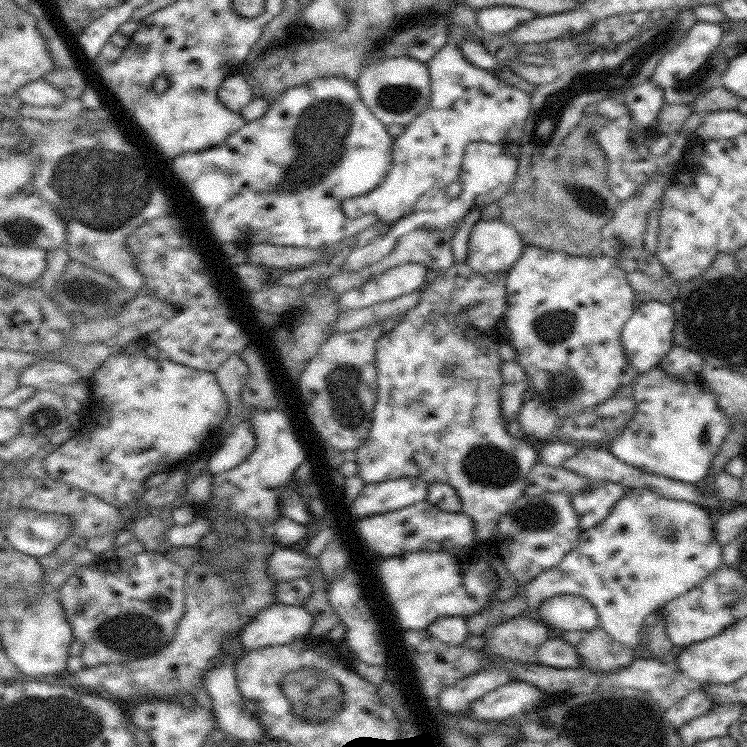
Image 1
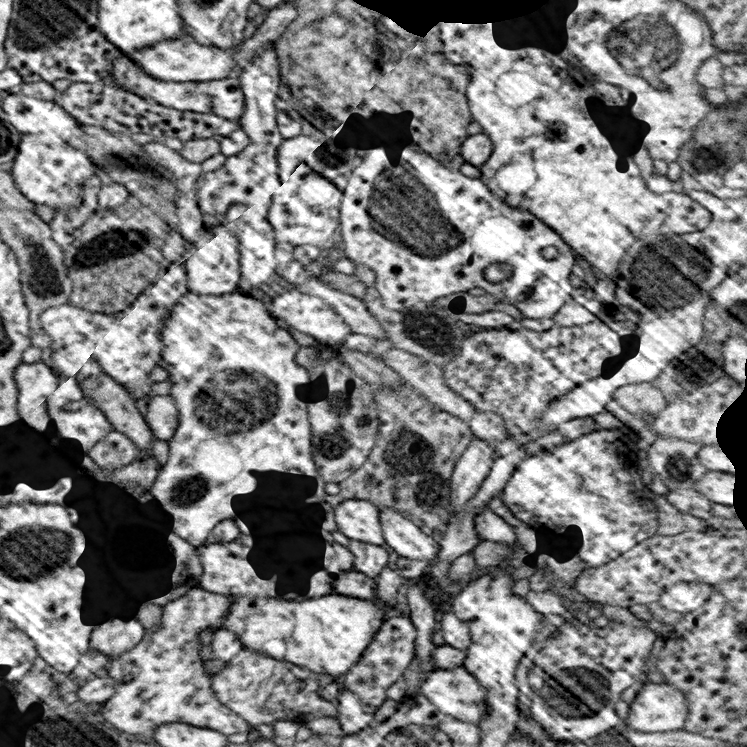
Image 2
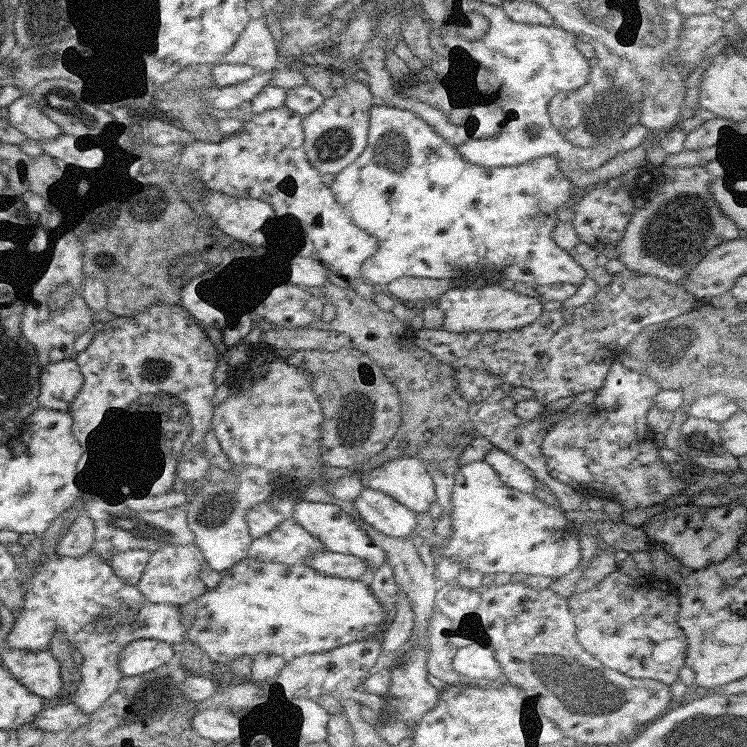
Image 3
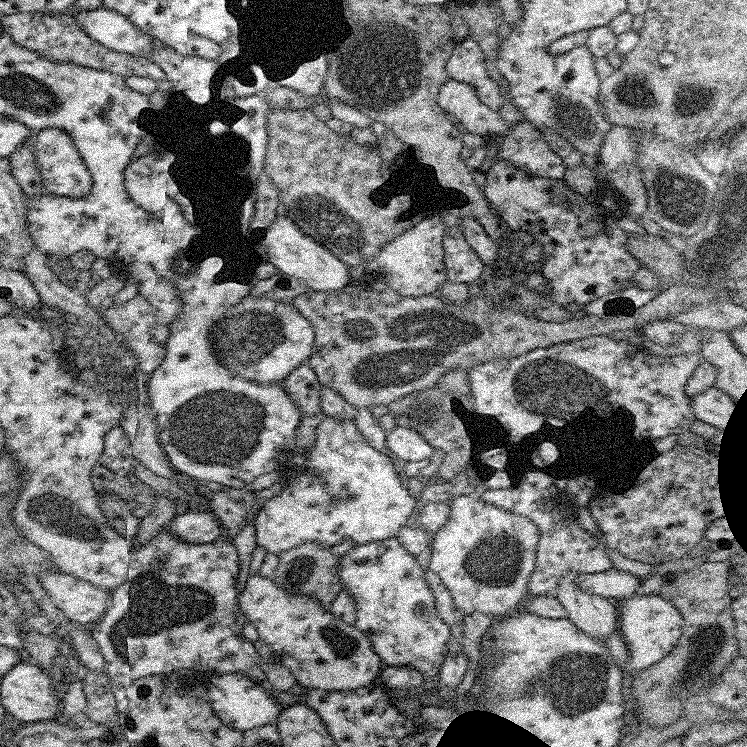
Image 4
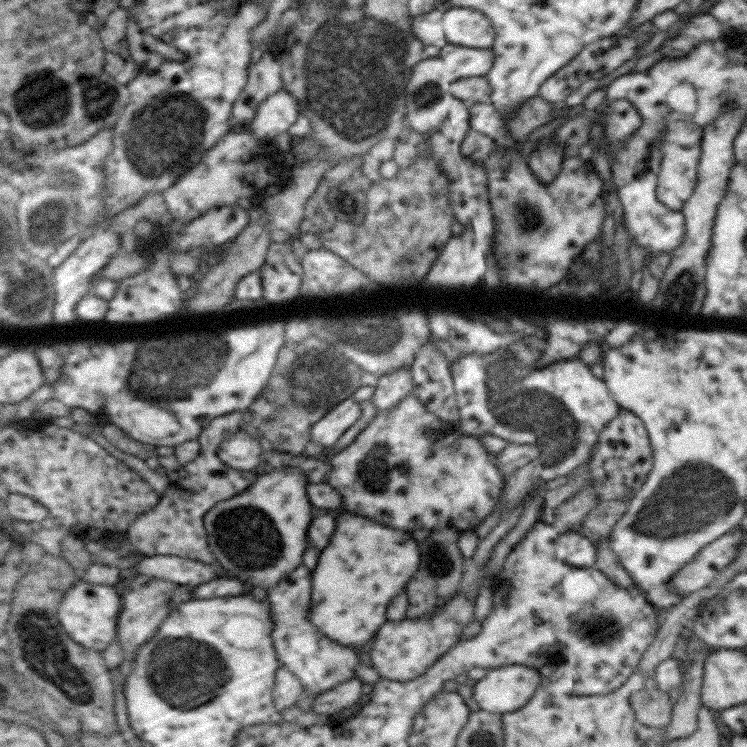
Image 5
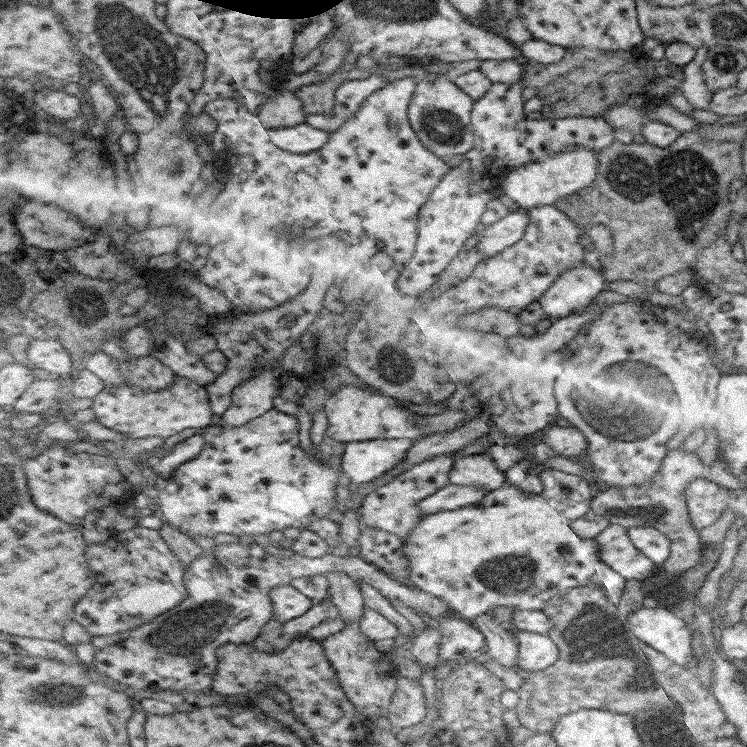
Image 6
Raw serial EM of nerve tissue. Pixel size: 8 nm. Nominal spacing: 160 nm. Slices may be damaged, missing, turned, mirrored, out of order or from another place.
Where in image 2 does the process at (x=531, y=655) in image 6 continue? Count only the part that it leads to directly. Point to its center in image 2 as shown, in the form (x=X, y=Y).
(x=191, y=742)

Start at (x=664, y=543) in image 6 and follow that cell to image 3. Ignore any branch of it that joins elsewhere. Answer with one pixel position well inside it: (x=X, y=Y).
(x=129, y=565)

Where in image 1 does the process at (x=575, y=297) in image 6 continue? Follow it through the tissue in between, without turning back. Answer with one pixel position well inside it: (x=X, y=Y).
(x=493, y=247)

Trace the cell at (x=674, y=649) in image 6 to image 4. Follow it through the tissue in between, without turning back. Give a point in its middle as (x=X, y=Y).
(x=197, y=527)

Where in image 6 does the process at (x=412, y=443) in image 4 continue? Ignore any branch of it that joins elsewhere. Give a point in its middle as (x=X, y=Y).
(x=361, y=462)

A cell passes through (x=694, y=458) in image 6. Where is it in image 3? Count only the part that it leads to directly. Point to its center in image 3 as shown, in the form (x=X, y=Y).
(x=118, y=529)

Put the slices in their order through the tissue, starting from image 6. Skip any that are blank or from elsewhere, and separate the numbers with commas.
6, 3, 1, 2, 5, 4

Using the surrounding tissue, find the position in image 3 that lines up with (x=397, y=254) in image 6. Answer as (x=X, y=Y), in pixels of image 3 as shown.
(x=386, y=272)

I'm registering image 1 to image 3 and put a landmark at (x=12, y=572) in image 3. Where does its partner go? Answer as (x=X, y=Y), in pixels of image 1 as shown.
(x=712, y=516)

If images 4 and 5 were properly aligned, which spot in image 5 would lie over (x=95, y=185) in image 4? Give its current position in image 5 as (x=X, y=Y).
(x=653, y=203)

